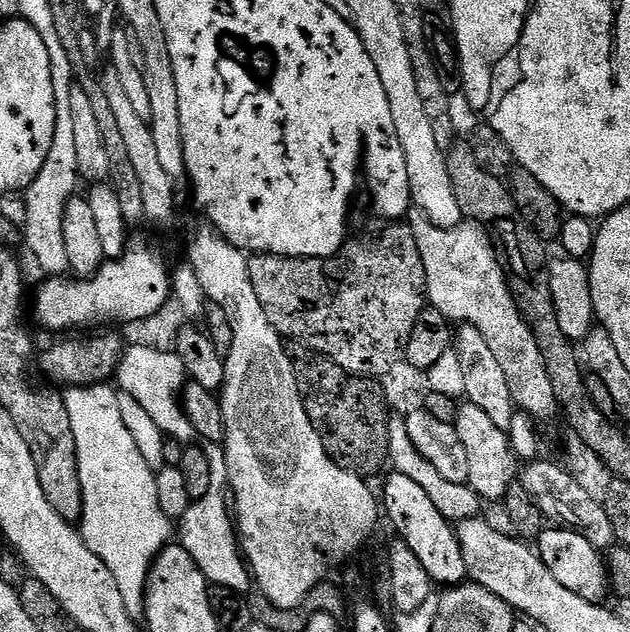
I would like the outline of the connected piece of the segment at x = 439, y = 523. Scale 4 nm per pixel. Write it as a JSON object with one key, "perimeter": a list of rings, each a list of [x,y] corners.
{"perimeter":[[[394,470],[391,473],[384,486],[382,504],[385,515],[387,512],[399,533],[399,539],[416,554],[433,583],[440,583],[440,586],[461,585],[467,579],[469,570],[455,527],[432,504],[427,491],[418,482],[400,471]]]}

